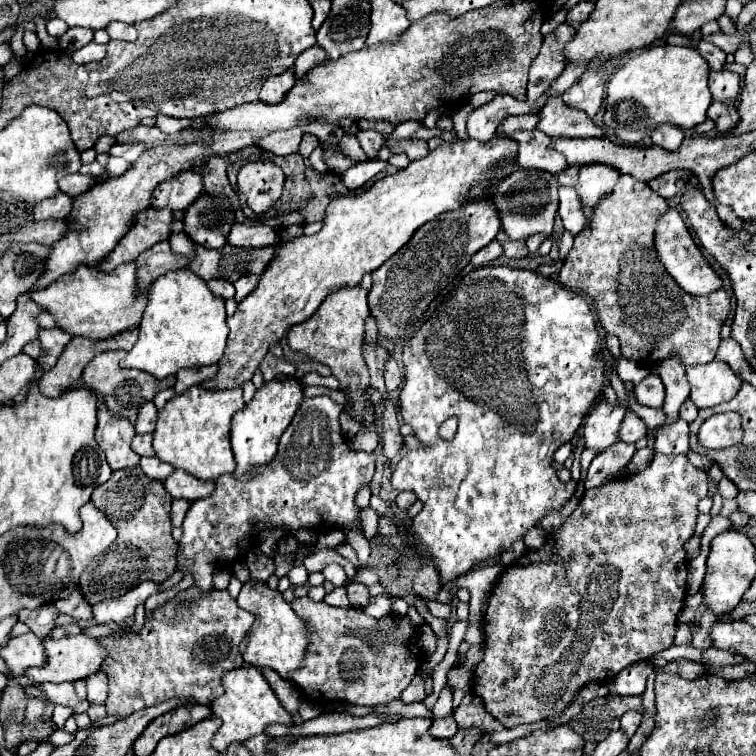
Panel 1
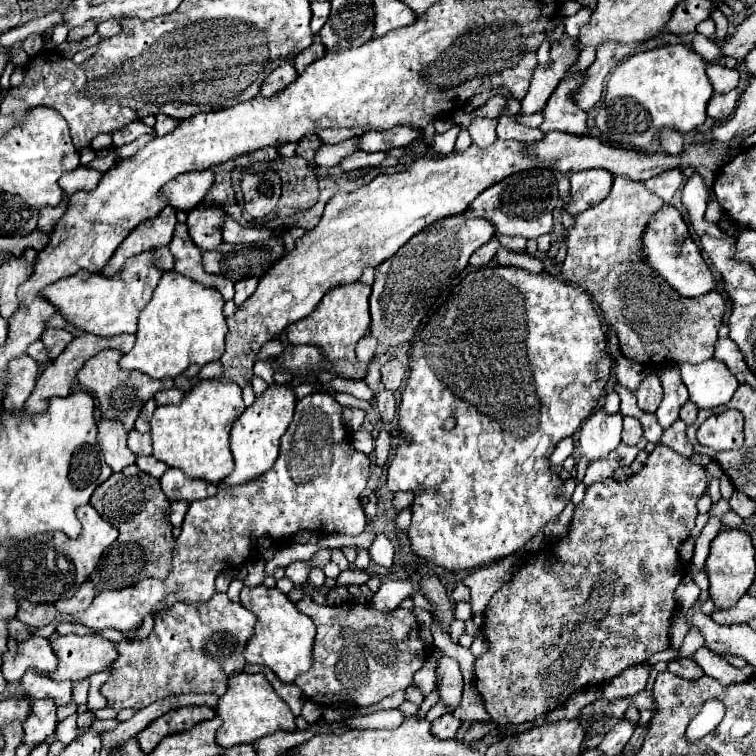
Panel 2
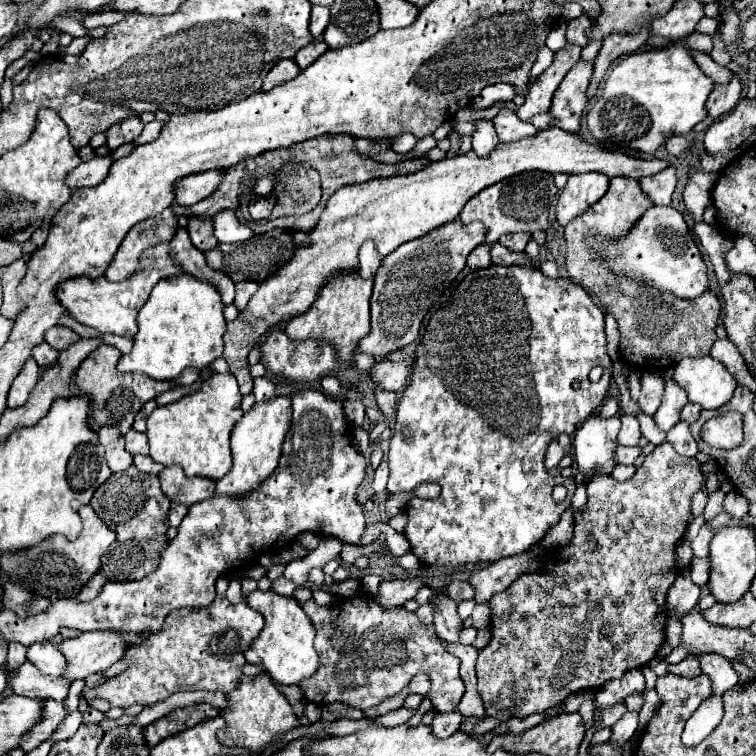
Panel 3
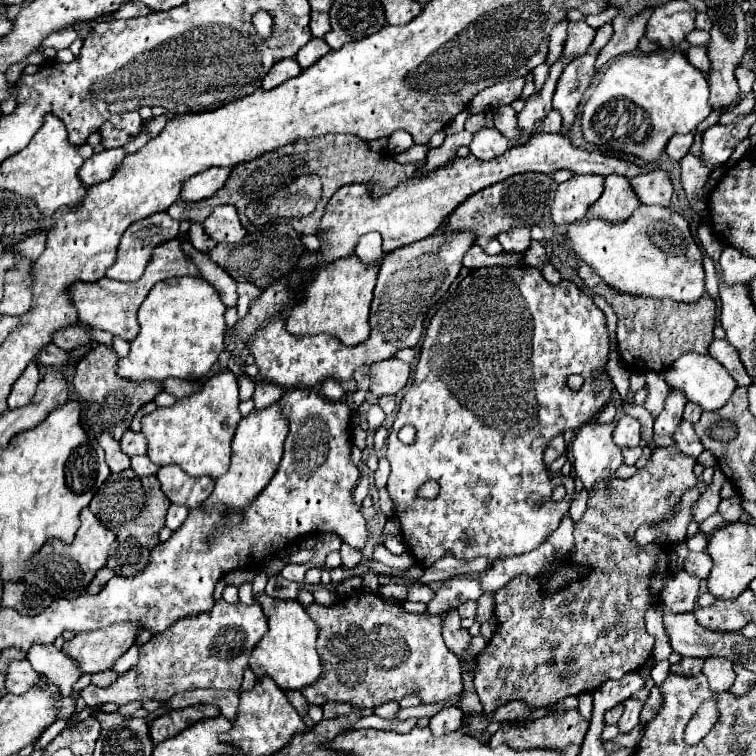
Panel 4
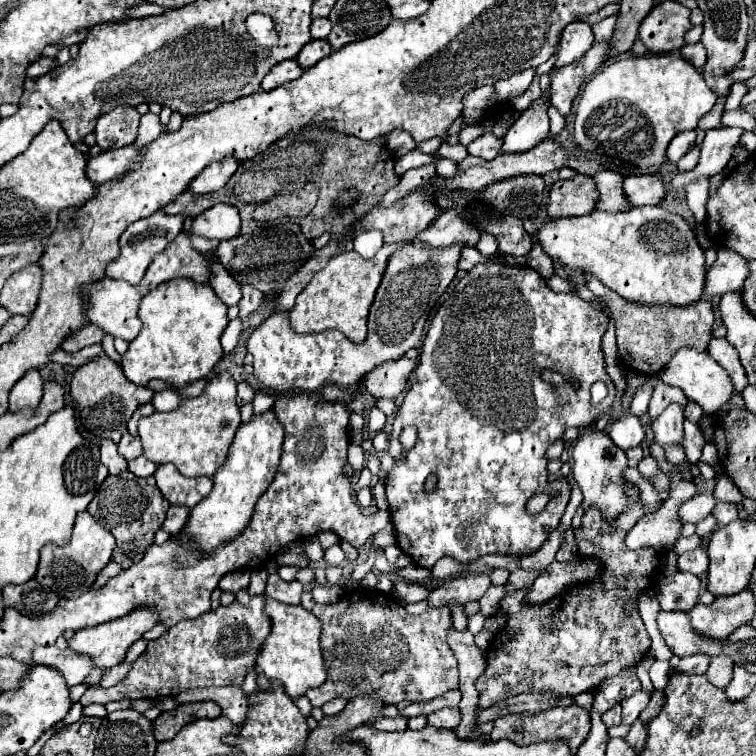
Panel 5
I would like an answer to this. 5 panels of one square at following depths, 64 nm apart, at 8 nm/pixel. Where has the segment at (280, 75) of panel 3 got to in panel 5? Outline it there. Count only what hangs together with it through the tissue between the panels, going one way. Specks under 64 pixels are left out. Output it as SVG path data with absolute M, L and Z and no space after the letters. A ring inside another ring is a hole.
M294 58L282 60L282 62L278 62L276 66L272 66L272 70L264 76L262 88L264 88L264 90L274 90L274 88L278 88L278 86L282 86L282 84L286 84L286 82L292 82L292 80L300 78L302 72L304 72L304 70L300 68L300 64L298 64Z

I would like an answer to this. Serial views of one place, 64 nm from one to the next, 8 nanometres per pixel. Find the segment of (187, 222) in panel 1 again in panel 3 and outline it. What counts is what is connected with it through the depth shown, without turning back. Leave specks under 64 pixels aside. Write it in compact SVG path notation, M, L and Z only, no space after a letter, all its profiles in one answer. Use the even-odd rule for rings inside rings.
M190 218L188 220L188 234L190 234L190 240L192 244L206 252L206 250L212 250L216 248L218 240L212 236L212 224L210 220L202 220L202 218Z

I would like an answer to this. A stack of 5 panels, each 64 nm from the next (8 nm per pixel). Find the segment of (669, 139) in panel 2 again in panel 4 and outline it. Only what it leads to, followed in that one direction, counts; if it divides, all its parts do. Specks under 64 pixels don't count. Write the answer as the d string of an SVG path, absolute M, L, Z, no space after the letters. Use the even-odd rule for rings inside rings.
M694 132L674 136L674 138L668 142L666 154L668 154L672 160L680 160L682 156L688 154L688 150L690 150L690 146L692 146L692 140L694 140Z

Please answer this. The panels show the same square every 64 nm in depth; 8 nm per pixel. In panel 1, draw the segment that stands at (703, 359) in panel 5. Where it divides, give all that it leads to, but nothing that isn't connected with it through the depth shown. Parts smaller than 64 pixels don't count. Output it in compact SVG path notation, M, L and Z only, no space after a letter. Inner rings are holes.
M720 360L688 366L686 378L690 382L690 400L698 408L710 408L732 400L742 384L742 380L728 368L728 364Z

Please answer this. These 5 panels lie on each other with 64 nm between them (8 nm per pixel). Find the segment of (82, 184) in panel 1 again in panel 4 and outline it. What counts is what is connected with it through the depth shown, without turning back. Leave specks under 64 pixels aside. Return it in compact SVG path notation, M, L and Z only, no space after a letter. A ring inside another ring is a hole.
M124 148L104 150L100 154L94 154L84 162L84 168L80 168L80 180L84 180L84 184L88 186L104 182L114 176L114 172L118 170L124 158L126 158Z

